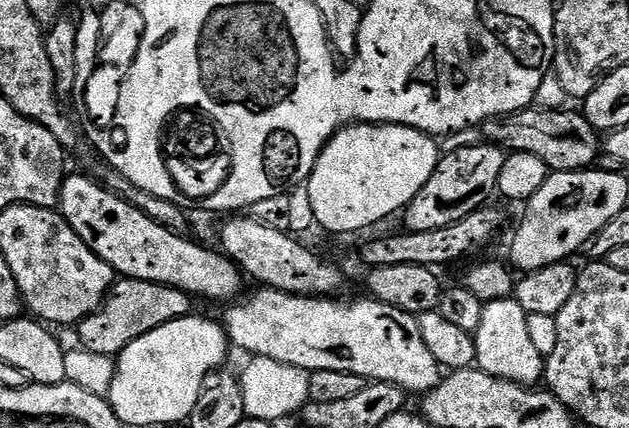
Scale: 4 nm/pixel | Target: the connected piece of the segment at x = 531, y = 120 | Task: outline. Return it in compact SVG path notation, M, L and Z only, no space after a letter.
M528 108L499 118L490 118L481 127L482 136L488 143L494 143L507 152L529 152L545 160L548 171L566 172L586 170L594 167L601 158L601 138L589 124L589 120L578 109Z

